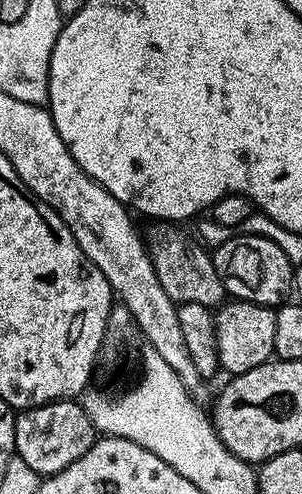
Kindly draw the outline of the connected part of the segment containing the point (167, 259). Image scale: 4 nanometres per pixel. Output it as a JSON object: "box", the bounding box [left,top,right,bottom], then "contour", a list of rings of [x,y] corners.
{"box":[146,225,226,309],"contour":[[[156,225],[152,231],[152,236],[147,236],[146,250],[152,256],[152,264],[154,265],[154,273],[158,273],[158,281],[162,285],[162,289],[166,289],[166,297],[170,297],[173,303],[179,305],[181,303],[193,303],[194,305],[202,305],[213,309],[219,308],[225,302],[226,292],[222,277],[218,277],[218,269],[214,265],[212,255],[209,248],[197,245],[186,235],[179,231],[176,225]]]}

